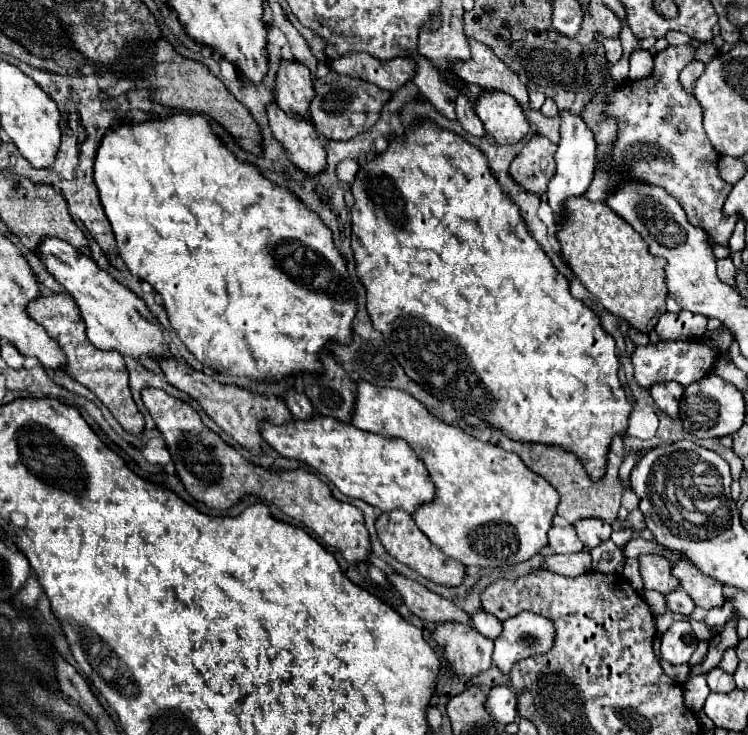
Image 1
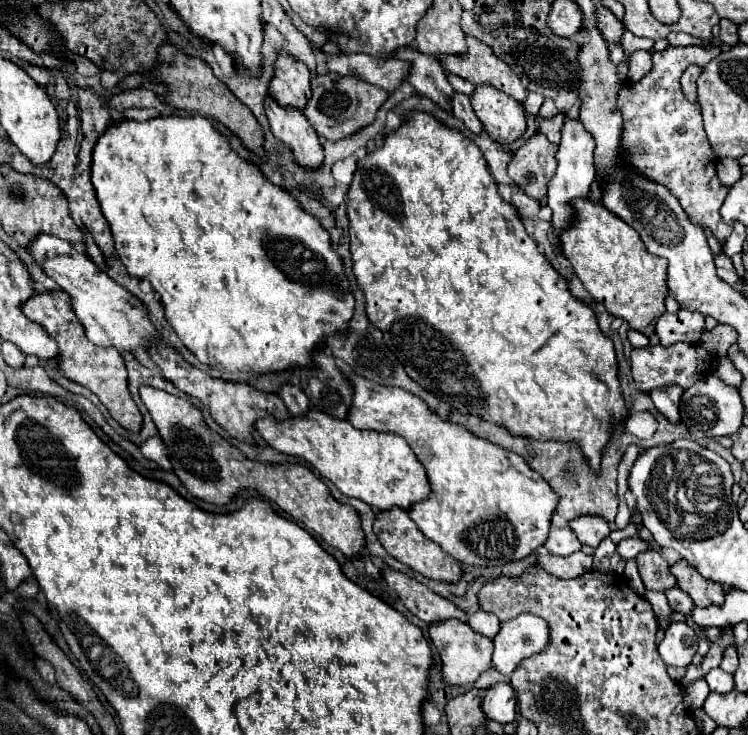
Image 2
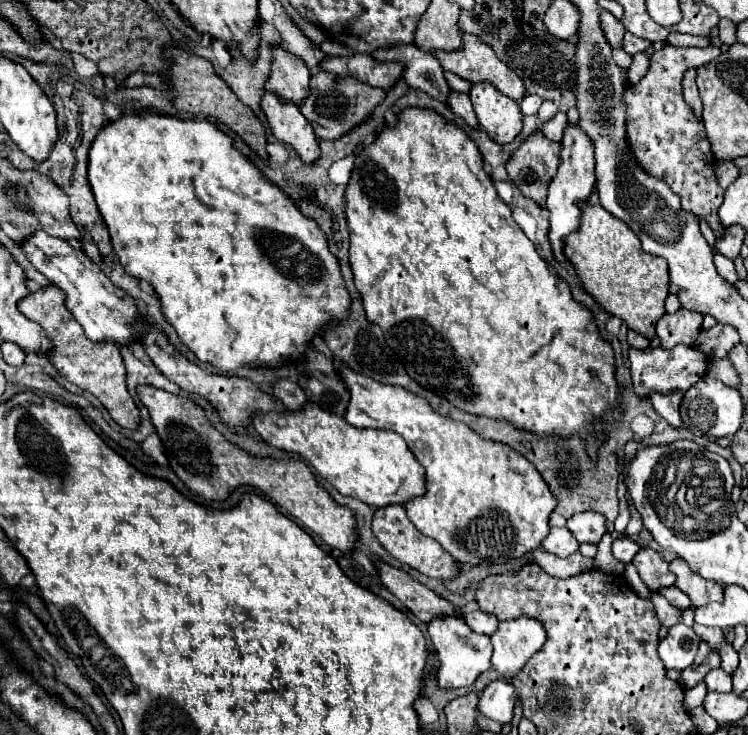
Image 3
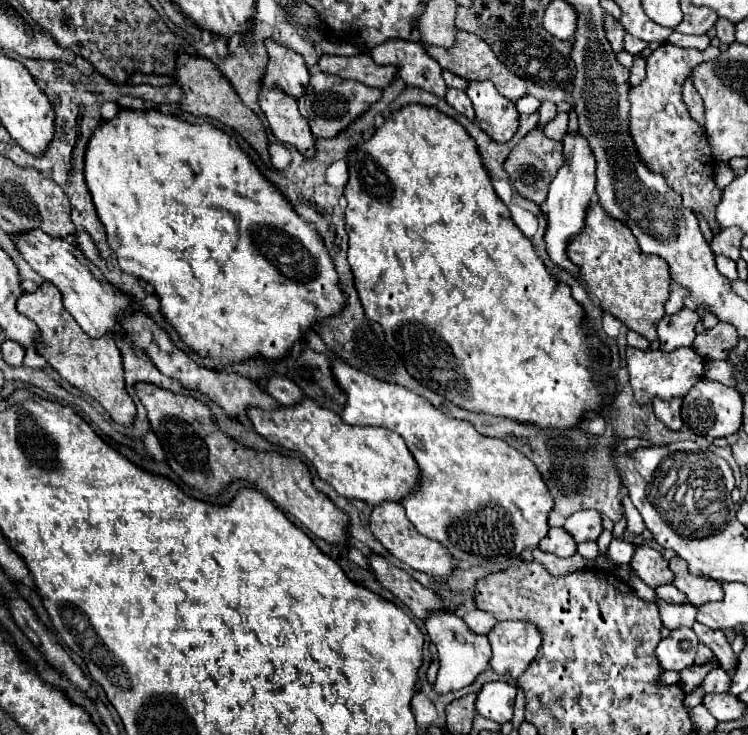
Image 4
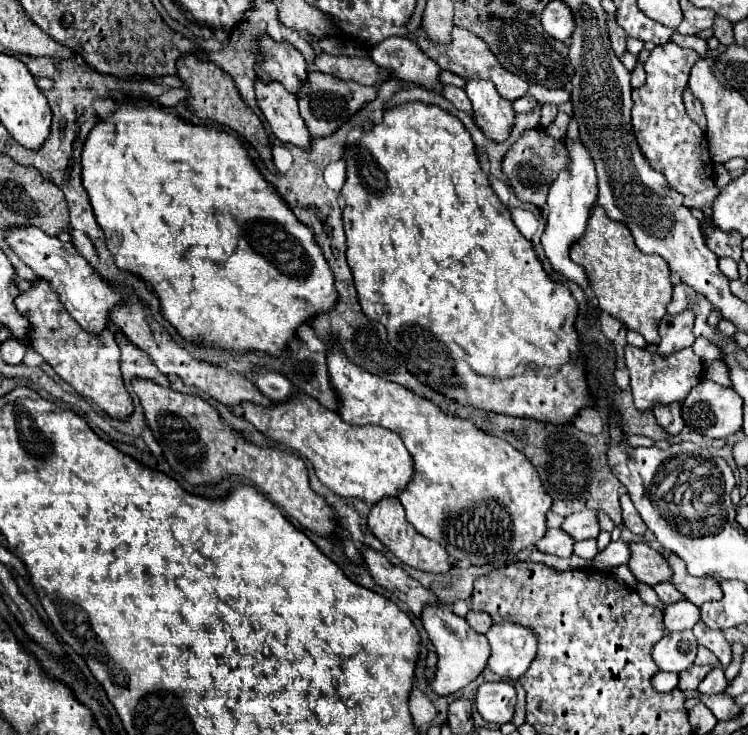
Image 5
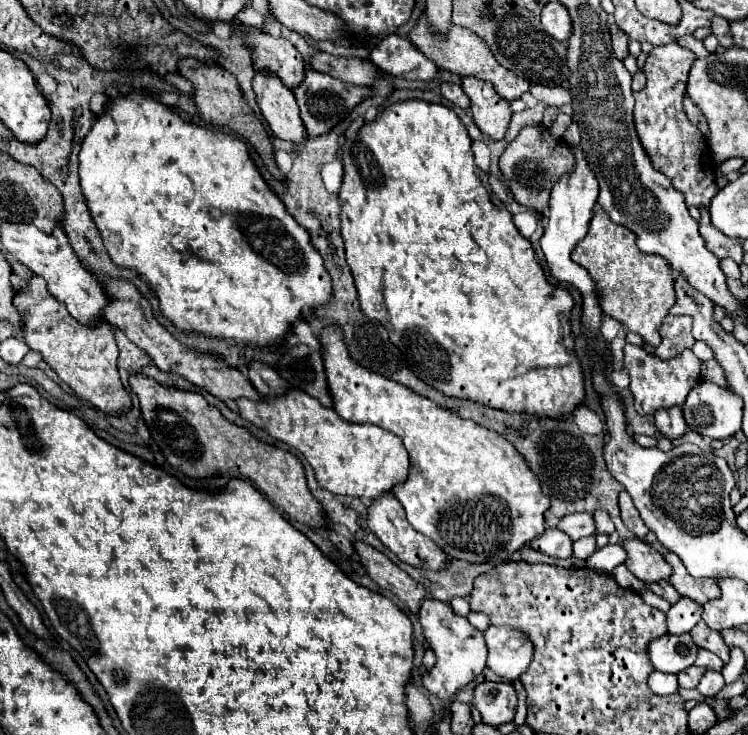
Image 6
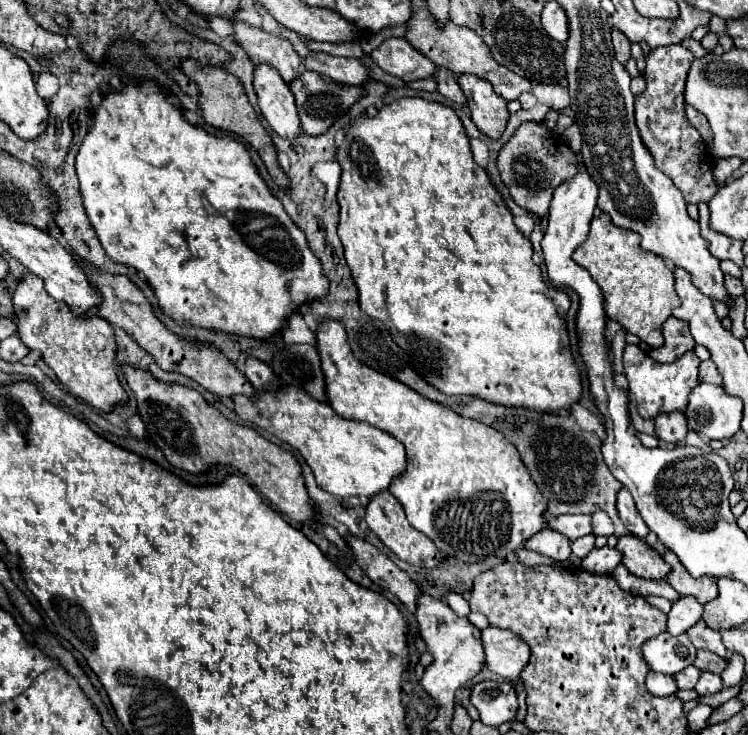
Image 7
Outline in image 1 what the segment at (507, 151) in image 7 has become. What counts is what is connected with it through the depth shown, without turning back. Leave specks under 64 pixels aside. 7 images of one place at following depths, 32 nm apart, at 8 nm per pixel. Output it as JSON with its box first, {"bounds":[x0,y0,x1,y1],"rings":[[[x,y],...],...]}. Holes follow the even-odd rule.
{"bounds":[510,134,556,198],"rings":[[[536,134],[512,160],[510,164],[512,180],[524,186],[526,192],[542,198],[550,178],[556,172],[554,154],[556,154],[556,144],[552,144],[546,136]]]}

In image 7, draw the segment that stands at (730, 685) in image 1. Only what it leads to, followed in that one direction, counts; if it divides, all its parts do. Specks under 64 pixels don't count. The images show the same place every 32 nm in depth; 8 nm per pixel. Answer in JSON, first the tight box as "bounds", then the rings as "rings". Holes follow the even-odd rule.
{"bounds":[694,672,722,696],"rings":[[[702,672],[696,688],[694,688],[700,696],[702,694],[716,694],[722,690],[722,678],[718,674],[712,674],[712,672]]]}

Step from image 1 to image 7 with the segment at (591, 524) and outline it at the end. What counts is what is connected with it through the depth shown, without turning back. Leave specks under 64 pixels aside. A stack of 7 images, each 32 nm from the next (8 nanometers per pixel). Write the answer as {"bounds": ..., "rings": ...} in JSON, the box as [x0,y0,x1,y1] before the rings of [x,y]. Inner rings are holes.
{"bounds":[546,514,592,540],"rings":[[[560,514],[556,518],[546,518],[546,524],[548,524],[548,528],[564,534],[566,538],[576,540],[576,538],[592,532],[590,520],[592,518],[588,514]]]}

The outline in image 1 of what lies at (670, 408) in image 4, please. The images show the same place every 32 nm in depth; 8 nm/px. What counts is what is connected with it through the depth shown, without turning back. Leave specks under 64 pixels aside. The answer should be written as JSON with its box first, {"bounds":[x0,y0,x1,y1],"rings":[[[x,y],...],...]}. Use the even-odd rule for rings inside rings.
{"bounds":[650,382,684,418],"rings":[[[664,382],[664,384],[656,384],[650,388],[654,404],[662,412],[666,412],[670,418],[678,418],[678,404],[680,404],[682,392],[684,392],[684,388],[674,382]]]}

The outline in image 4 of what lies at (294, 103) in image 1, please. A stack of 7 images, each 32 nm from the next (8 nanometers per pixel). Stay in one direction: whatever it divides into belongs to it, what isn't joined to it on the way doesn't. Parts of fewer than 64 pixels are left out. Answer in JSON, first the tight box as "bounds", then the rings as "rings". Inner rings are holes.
{"bounds":[262,40,308,98],"rings":[[[266,40],[268,52],[268,66],[266,74],[262,76],[264,86],[280,86],[286,94],[300,98],[304,92],[304,84],[308,84],[308,68],[304,58],[294,52],[292,48],[278,44],[274,40]]]}

